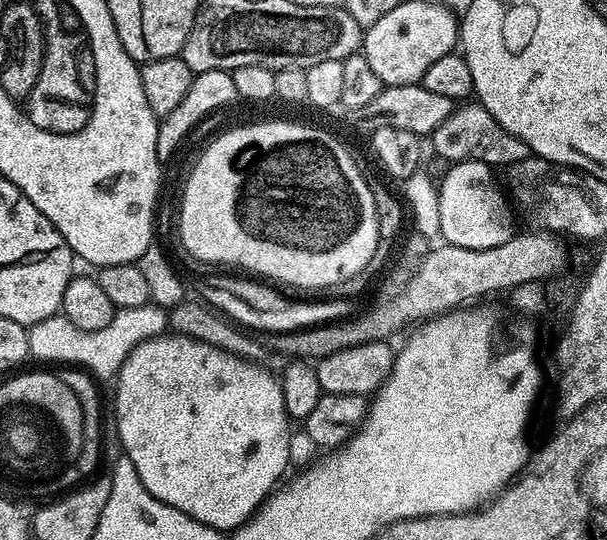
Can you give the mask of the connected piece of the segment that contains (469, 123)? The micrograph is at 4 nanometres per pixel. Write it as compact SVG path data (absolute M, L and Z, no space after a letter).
M472 104L457 105L452 114L446 116L446 120L442 120L442 124L438 124L438 128L430 136L437 156L445 158L445 163L485 162L493 168L506 168L529 157L528 145L518 136L506 132L506 128L502 128L502 124L498 124L498 120L490 116L486 107L479 104L468 105Z

